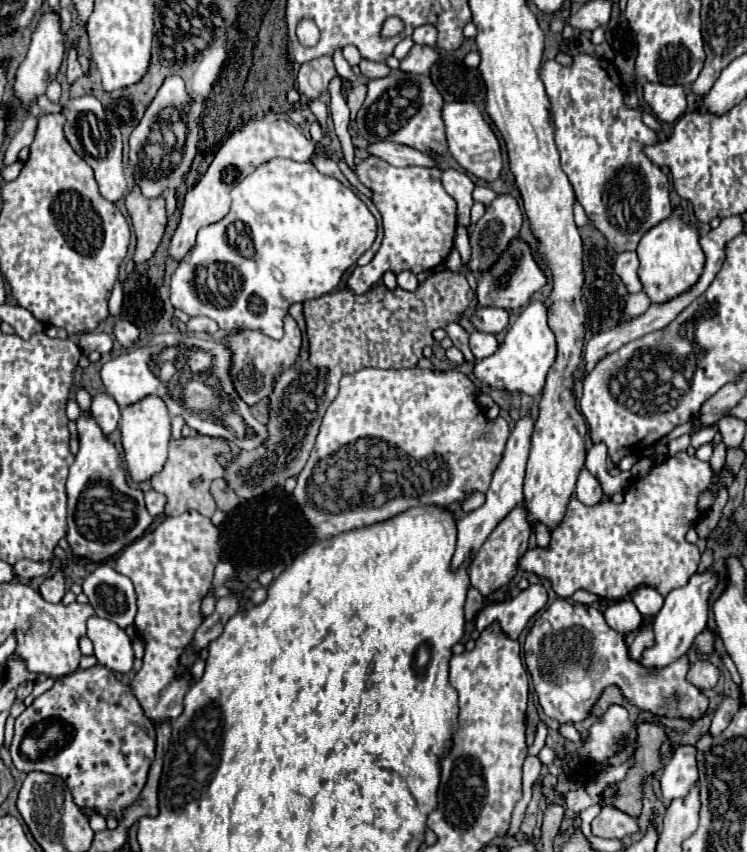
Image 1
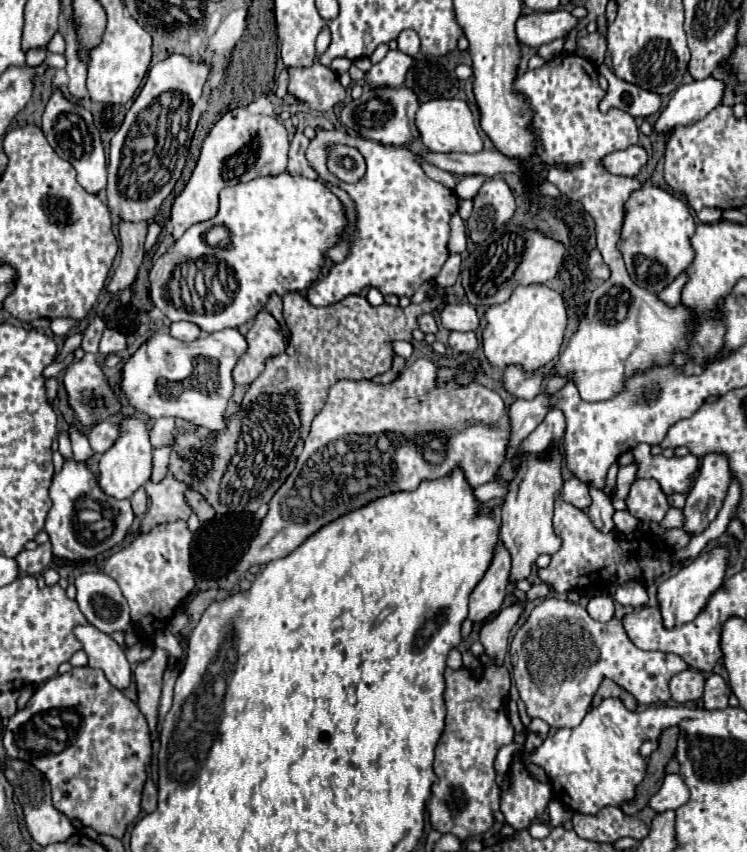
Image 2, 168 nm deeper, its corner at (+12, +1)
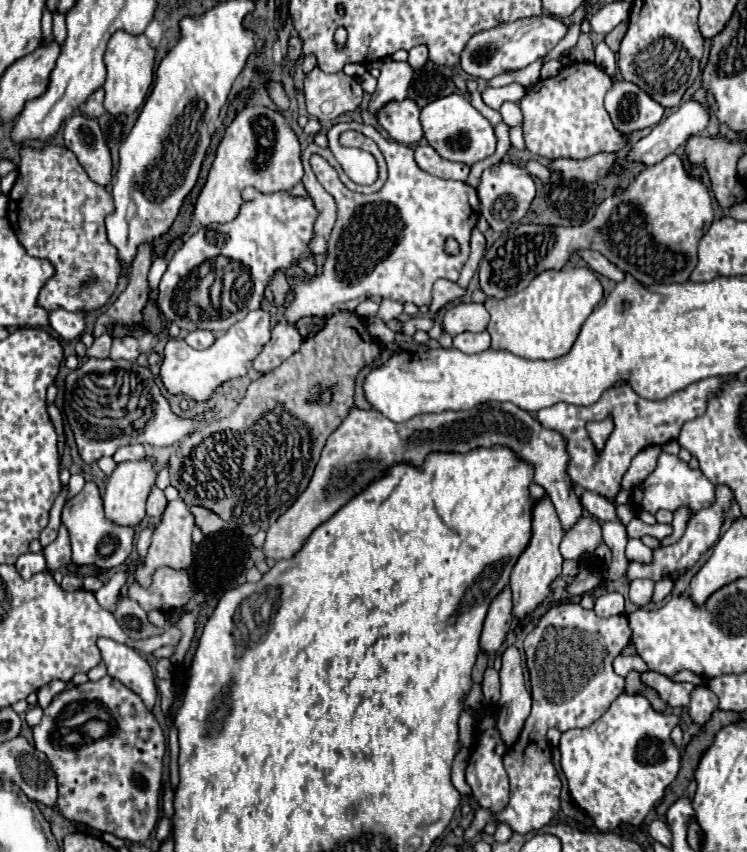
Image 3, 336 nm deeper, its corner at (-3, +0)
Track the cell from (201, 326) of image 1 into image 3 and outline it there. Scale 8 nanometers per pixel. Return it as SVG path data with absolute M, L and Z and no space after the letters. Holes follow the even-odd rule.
M192 331L186 335L186 343L192 349L208 349L216 341L212 331Z

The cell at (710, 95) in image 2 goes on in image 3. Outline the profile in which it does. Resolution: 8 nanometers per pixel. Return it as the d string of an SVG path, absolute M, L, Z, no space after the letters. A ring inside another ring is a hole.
M686 101L682 103L676 111L672 111L666 119L662 119L646 137L642 137L640 141L632 143L628 153L626 153L626 161L628 163L642 163L642 165L656 165L660 163L666 155L674 153L680 145L684 145L692 135L698 135L700 131L704 131L708 125L708 113L706 113L706 103L700 101Z

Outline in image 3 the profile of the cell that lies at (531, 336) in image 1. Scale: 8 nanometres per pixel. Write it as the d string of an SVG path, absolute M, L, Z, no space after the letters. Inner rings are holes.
M566 263L562 269L548 269L540 275L536 275L526 289L520 293L514 293L512 297L504 299L486 299L484 307L490 313L488 333L492 337L492 349L506 349L518 357L528 359L556 359L568 353L568 349L574 345L582 323L588 319L592 309L602 301L602 285L594 271L586 267L574 267Z

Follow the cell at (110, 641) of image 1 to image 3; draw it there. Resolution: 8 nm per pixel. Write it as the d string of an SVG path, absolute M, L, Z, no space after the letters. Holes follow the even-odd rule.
M98 639L98 649L102 653L102 661L108 669L108 675L118 679L136 695L140 695L144 705L152 709L156 703L158 691L156 691L154 673L148 661L136 649L124 643L116 643L112 639Z

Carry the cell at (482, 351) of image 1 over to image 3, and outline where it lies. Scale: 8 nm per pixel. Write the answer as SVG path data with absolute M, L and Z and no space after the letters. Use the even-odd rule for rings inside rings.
M486 331L460 333L454 337L454 347L464 353L482 353L490 347L490 335Z

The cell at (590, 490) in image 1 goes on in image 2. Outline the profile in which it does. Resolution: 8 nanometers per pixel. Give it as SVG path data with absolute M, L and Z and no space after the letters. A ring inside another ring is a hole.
M571 476L565 484L563 484L563 490L561 490L561 498L581 510L587 510L589 504L591 504L591 498L589 498L589 488L585 482L577 480L575 476Z

